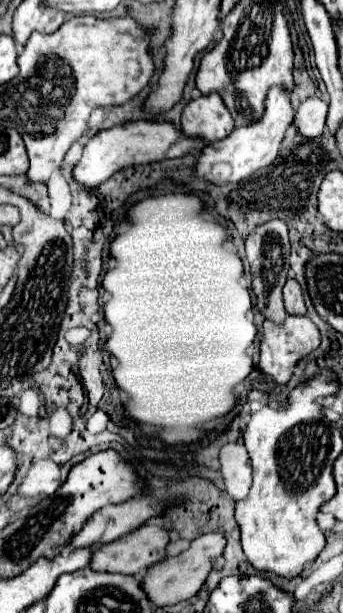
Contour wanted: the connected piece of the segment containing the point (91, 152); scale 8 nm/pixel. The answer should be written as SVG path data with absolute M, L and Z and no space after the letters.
M148 120L128 122L122 126L114 126L110 130L102 130L94 138L90 138L72 174L78 182L90 188L96 188L100 182L108 180L114 172L118 172L124 166L148 164L148 162L156 162L162 158L178 158L178 156L188 154L192 148L200 150L202 146L204 142L200 138L186 138L170 122L148 122Z

